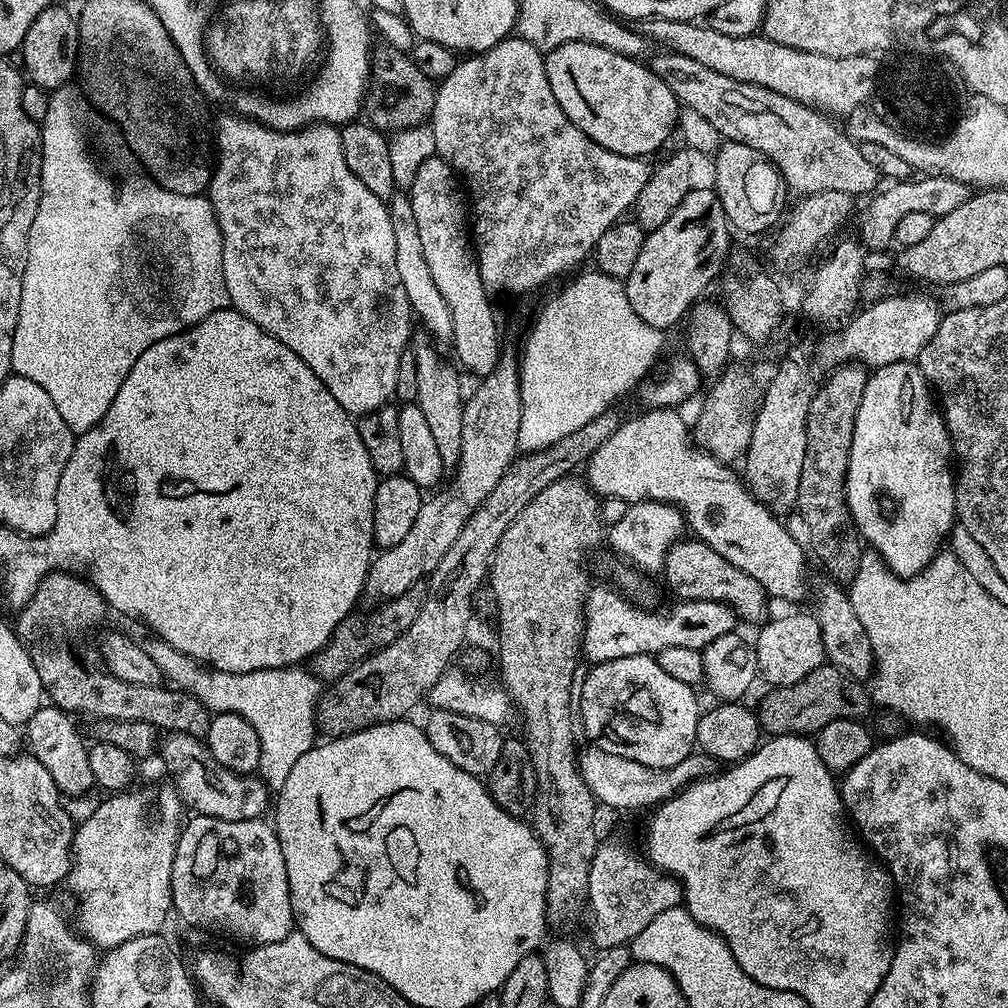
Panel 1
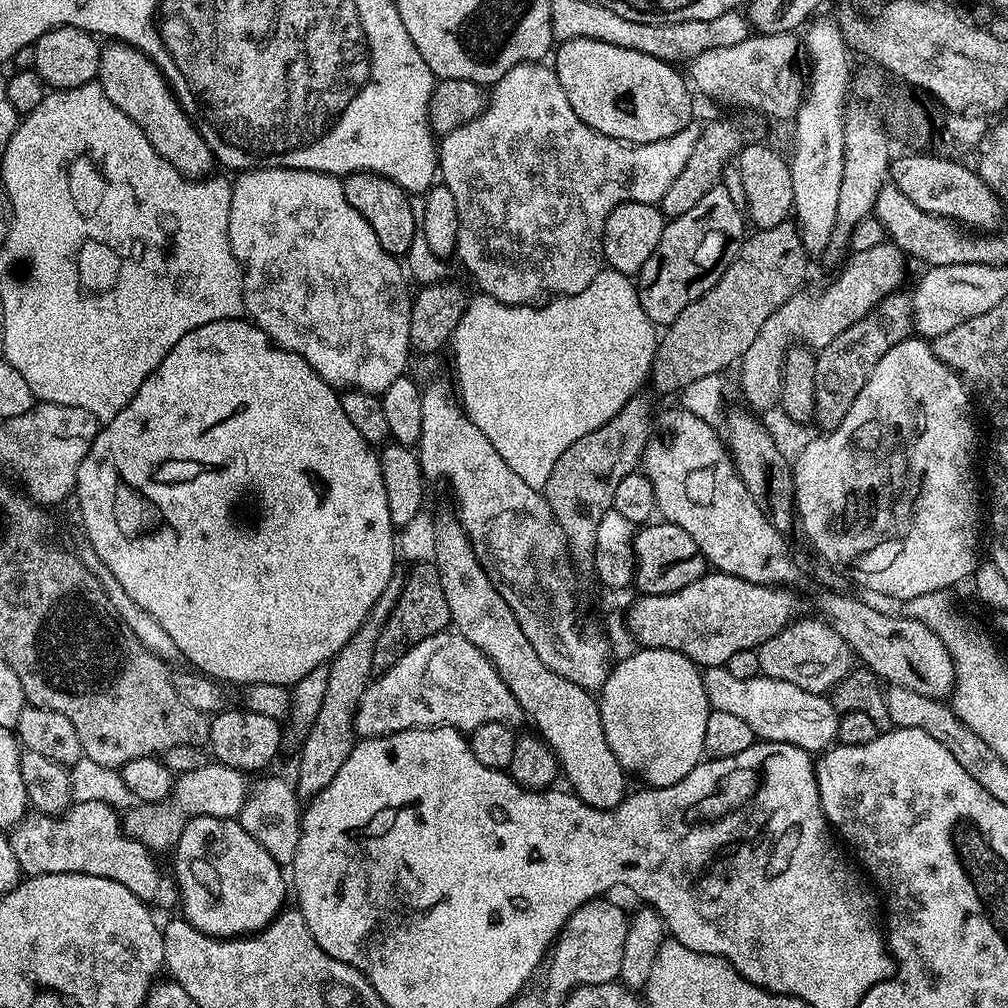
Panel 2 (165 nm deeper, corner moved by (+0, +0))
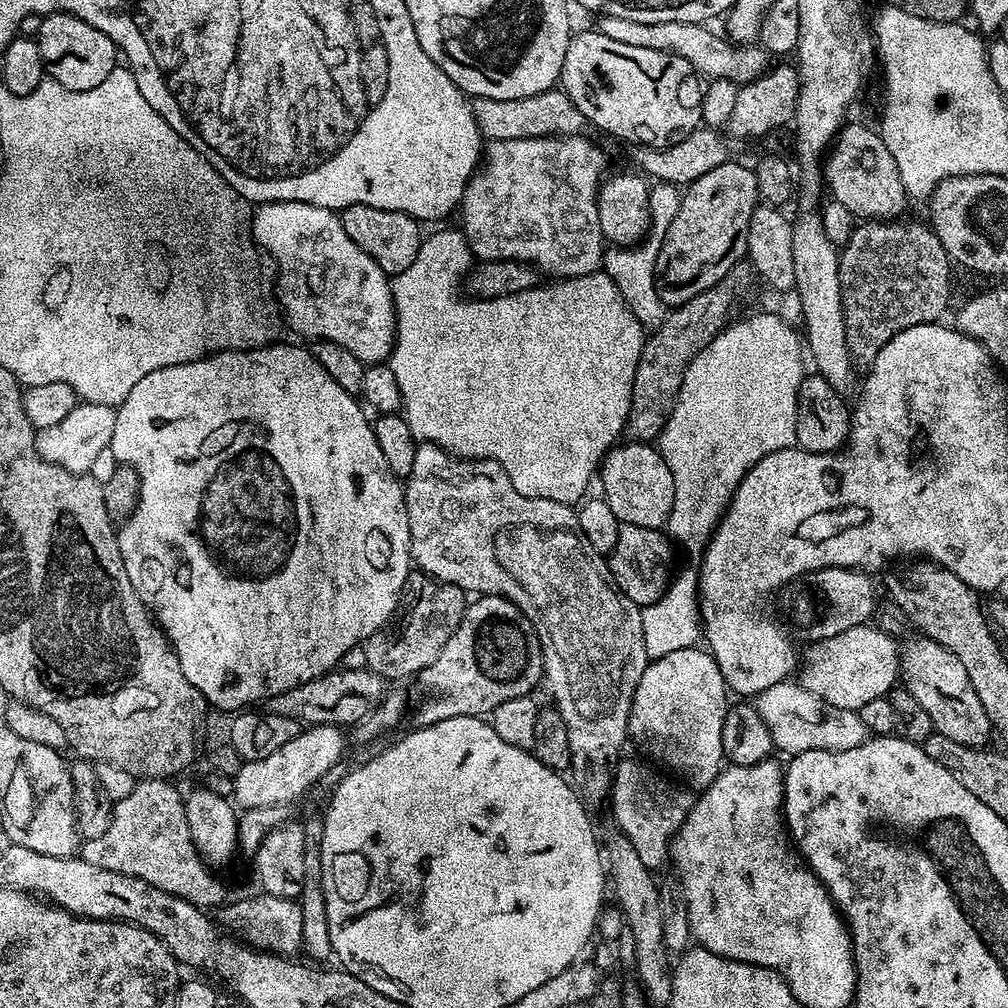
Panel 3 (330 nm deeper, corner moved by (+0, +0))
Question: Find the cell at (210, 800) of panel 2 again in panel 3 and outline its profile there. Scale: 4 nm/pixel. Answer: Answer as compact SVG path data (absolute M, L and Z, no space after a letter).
M337 725L308 726L290 738L286 746L274 750L267 758L245 760L238 774L232 777L231 799L241 809L279 808L300 800L344 756L344 736Z

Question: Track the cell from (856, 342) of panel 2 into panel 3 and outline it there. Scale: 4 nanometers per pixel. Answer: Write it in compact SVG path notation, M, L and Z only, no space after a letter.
M897 218L894 220L870 220L857 223L856 229L850 234L850 242L846 242L840 249L840 293L842 294L842 306L844 307L844 321L846 322L846 342L852 355L852 363L857 369L864 370L872 365L874 358L878 358L878 350L894 338L894 334L902 334L902 330L910 330L910 326L922 326L934 324L941 319L940 316L948 308L948 295L952 292L952 271L954 265L948 259L942 242L932 233L927 223L919 224L916 220Z

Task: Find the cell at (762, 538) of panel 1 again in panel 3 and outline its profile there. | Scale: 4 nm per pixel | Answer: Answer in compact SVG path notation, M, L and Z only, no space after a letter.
M916 634L913 640L903 641L899 649L900 654L900 680L902 686L930 714L930 722L933 729L939 735L951 738L953 742L962 742L971 748L983 748L989 742L988 736L993 735L990 718L986 718L986 710L982 710L982 702L978 702L978 694L974 694L974 686L970 686L970 677L966 675L966 669L962 662L958 662L958 654L950 654L946 646L938 646L938 642L931 640L929 636Z

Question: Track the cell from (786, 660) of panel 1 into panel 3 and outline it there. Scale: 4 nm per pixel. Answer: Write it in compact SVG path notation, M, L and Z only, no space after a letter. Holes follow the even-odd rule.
M871 623L850 626L834 638L813 640L802 652L802 671L798 682L810 694L818 694L822 702L838 706L838 710L859 712L866 702L887 696L900 680L900 654L898 640ZM804 668L804 673L803 672ZM801 675L801 676L800 676Z

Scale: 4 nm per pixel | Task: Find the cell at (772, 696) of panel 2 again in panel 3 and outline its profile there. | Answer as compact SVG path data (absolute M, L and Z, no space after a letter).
M791 679L778 682L770 686L770 690L758 693L754 698L754 707L762 722L766 722L766 730L770 730L773 745L787 754L806 750L854 750L854 746L862 746L862 742L870 736L866 726L862 726L859 712L838 710L838 706L822 702L818 694L810 694L810 690Z

